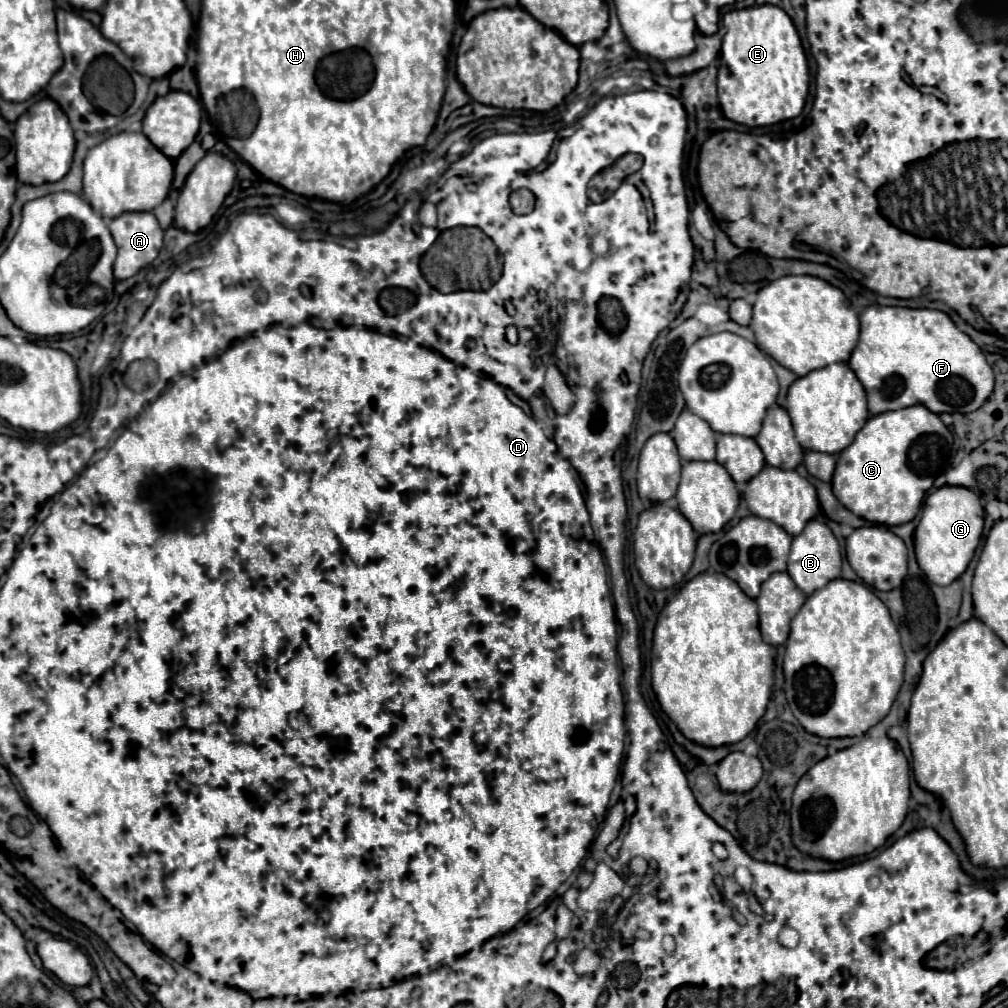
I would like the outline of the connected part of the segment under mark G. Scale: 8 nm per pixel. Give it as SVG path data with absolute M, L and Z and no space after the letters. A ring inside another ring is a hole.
M940 487L930 493L922 507L922 519L914 531L916 559L922 574L935 585L950 585L968 567L982 538L984 509L978 495L966 487Z

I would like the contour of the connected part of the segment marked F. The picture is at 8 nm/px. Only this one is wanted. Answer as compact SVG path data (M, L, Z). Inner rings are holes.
M870 305L860 313L860 341L848 361L868 395L872 415L924 405L934 413L976 411L994 389L994 373L980 347L942 311Z

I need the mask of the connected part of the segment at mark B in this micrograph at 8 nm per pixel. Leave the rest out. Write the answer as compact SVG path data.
M814 519L806 525L806 529L798 537L792 539L792 551L788 557L788 575L794 579L794 583L798 583L798 589L802 593L810 595L810 593L822 589L832 579L838 579L840 565L842 565L840 545L826 523L820 523Z

